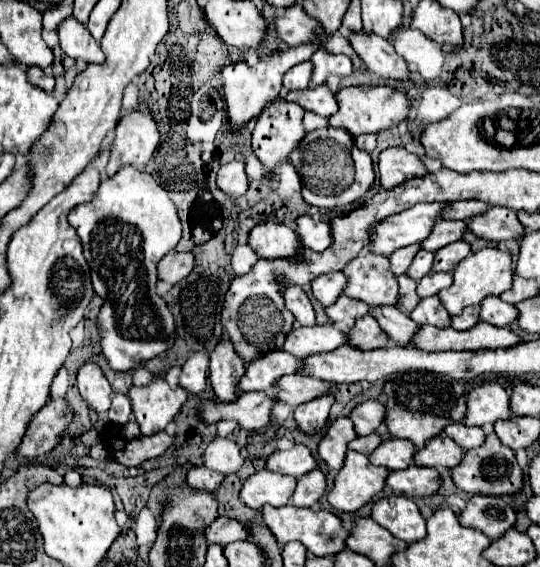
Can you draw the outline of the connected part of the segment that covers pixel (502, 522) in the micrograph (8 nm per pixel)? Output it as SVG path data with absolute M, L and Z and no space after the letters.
M476 494L466 502L466 508L458 514L462 526L484 532L490 540L500 538L516 522L514 510L500 496Z

